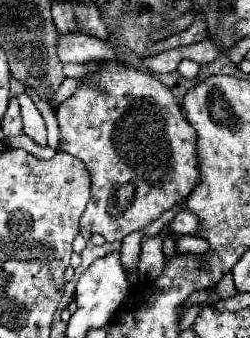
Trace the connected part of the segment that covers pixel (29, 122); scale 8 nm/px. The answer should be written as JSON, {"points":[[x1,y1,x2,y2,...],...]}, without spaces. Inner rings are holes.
{"points":[[27,94,19,96,19,106,21,106,21,116,23,116,23,132,37,144,37,146,47,146,47,132,45,132,45,122,37,106]]}

